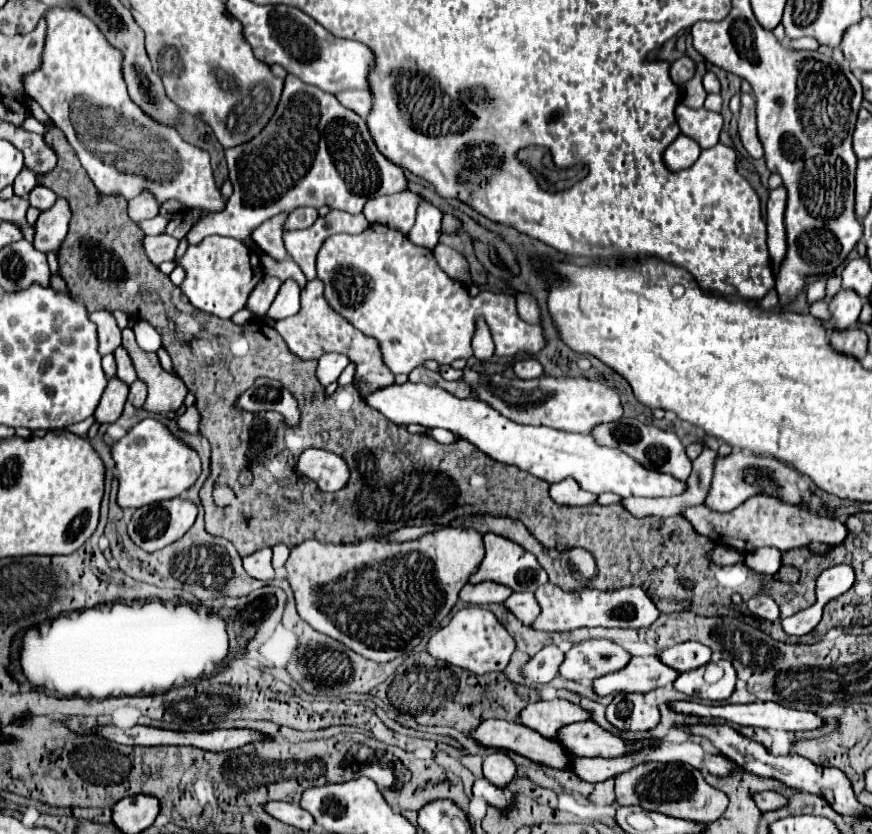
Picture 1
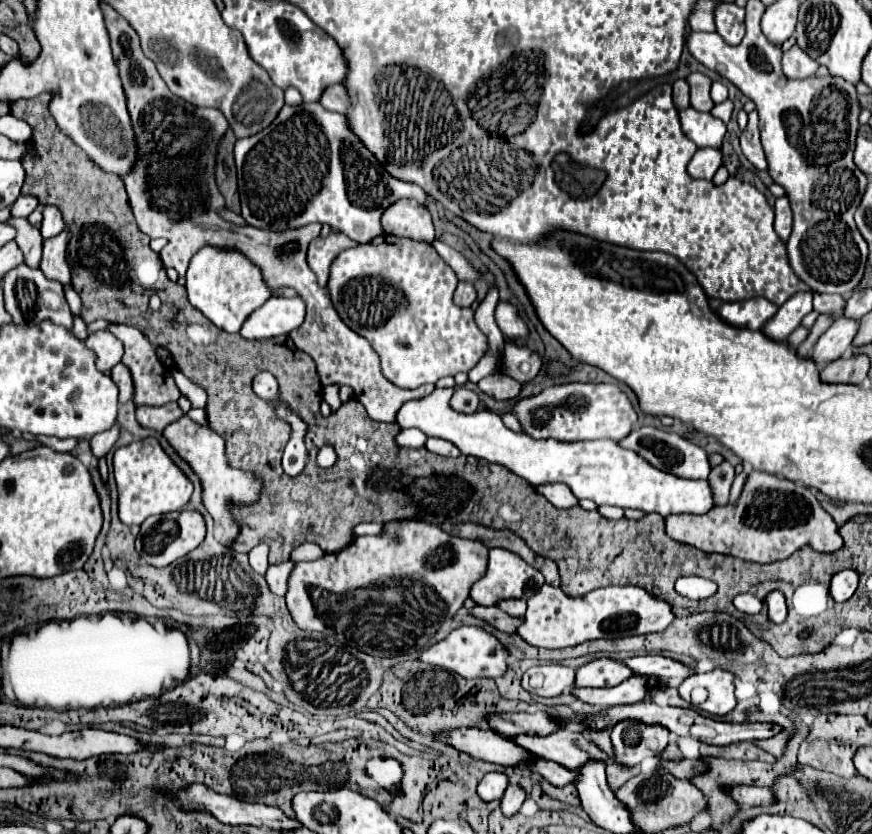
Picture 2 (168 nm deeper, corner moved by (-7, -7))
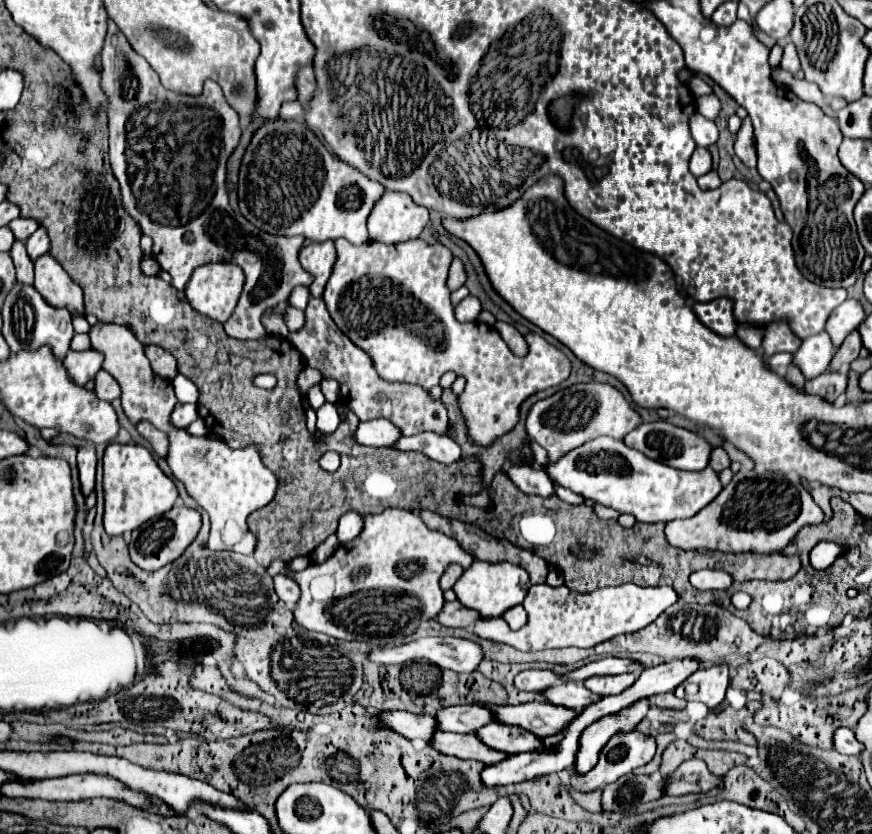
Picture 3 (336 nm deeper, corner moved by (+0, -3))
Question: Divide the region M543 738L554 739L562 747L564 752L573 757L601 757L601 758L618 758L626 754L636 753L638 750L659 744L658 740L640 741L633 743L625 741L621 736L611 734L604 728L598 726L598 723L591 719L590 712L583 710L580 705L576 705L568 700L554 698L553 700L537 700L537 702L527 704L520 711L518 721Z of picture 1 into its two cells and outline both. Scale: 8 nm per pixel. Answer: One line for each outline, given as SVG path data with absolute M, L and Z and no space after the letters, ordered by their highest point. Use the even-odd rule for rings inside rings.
M557 697L549 701L540 699L527 704L520 711L517 722L535 730L543 738L553 739L563 726L589 719L590 712L583 710L580 705Z
M592 719L563 726L553 739L564 747L564 752L573 757L618 758L659 744L658 740L653 739L636 740L633 743L625 741L621 736L604 730Z

